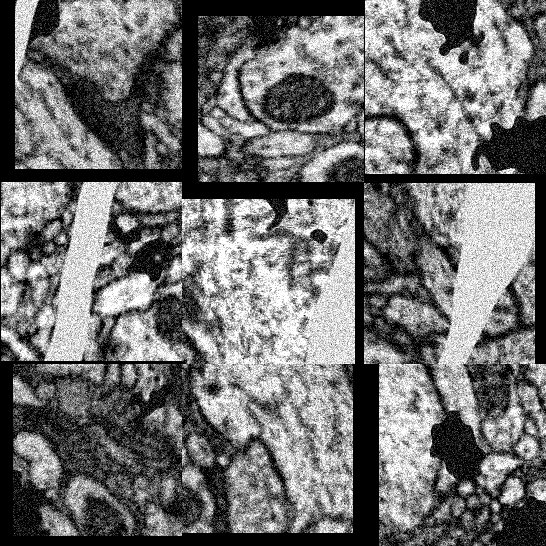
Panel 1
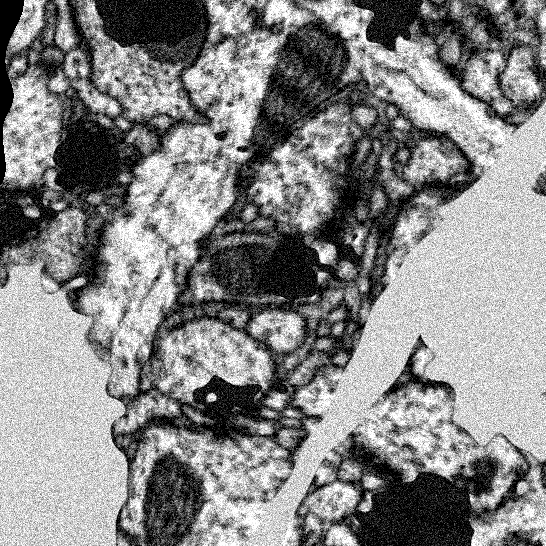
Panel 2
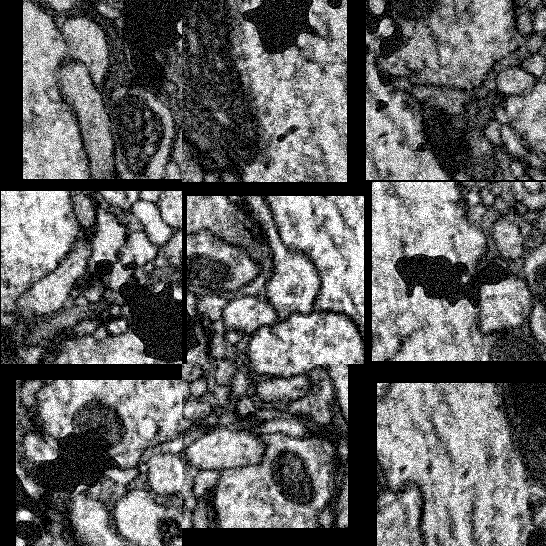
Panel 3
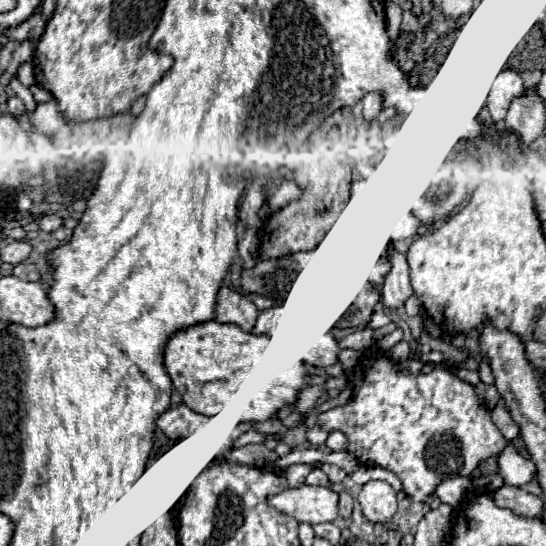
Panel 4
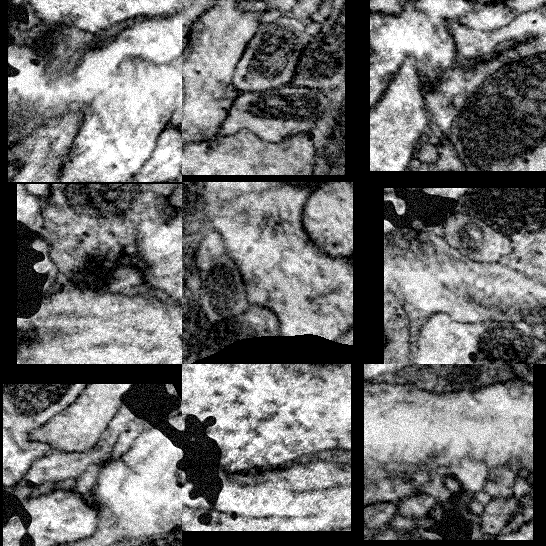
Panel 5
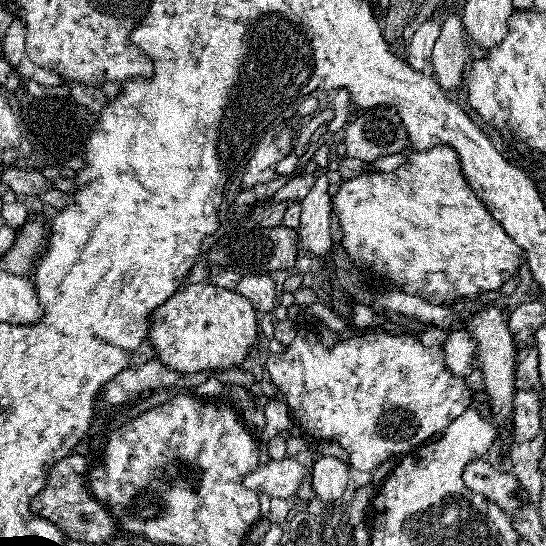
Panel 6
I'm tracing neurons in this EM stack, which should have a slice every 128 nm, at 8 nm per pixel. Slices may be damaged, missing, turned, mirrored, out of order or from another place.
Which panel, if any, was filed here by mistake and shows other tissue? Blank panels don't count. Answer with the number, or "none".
5

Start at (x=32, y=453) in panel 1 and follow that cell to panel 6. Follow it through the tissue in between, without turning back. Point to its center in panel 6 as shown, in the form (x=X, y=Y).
(x=419, y=53)

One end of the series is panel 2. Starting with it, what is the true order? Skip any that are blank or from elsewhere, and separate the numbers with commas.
2, 6, 4, 3, 1

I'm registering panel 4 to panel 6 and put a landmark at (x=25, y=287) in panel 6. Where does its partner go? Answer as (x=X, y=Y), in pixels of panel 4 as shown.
(x=49, y=296)

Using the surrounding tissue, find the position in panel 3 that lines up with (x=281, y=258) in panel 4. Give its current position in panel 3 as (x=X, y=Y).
(x=234, y=248)

